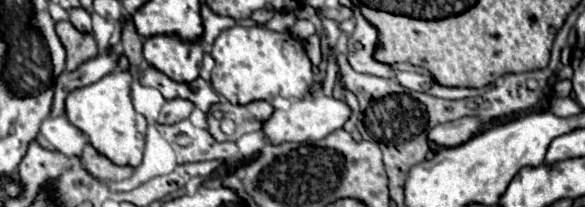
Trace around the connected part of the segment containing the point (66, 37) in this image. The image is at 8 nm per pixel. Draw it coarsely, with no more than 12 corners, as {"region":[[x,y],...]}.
{"region":[[58,22],[56,32],[66,48],[66,70],[98,54],[90,32],[70,22]]}

